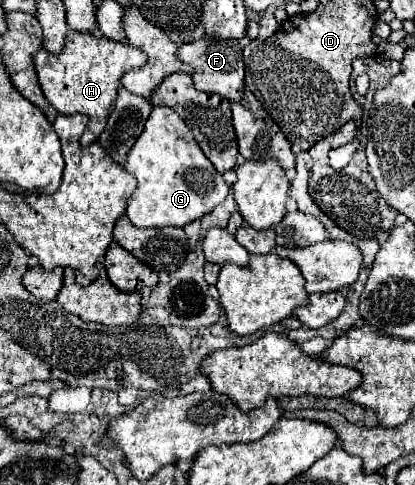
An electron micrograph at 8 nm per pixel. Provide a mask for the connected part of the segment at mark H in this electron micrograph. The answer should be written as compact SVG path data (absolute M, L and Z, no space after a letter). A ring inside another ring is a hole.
M68 31L66 41L64 41L64 49L60 53L54 55L54 53L40 49L32 55L32 61L36 67L44 97L58 113L64 113L64 115L84 113L84 115L88 115L90 121L86 125L84 135L80 137L80 145L90 145L90 143L98 141L100 133L104 131L108 113L116 101L120 77L126 71L144 65L146 57L144 57L144 51L140 51L128 43L112 41L106 37L92 35L92 33Z

